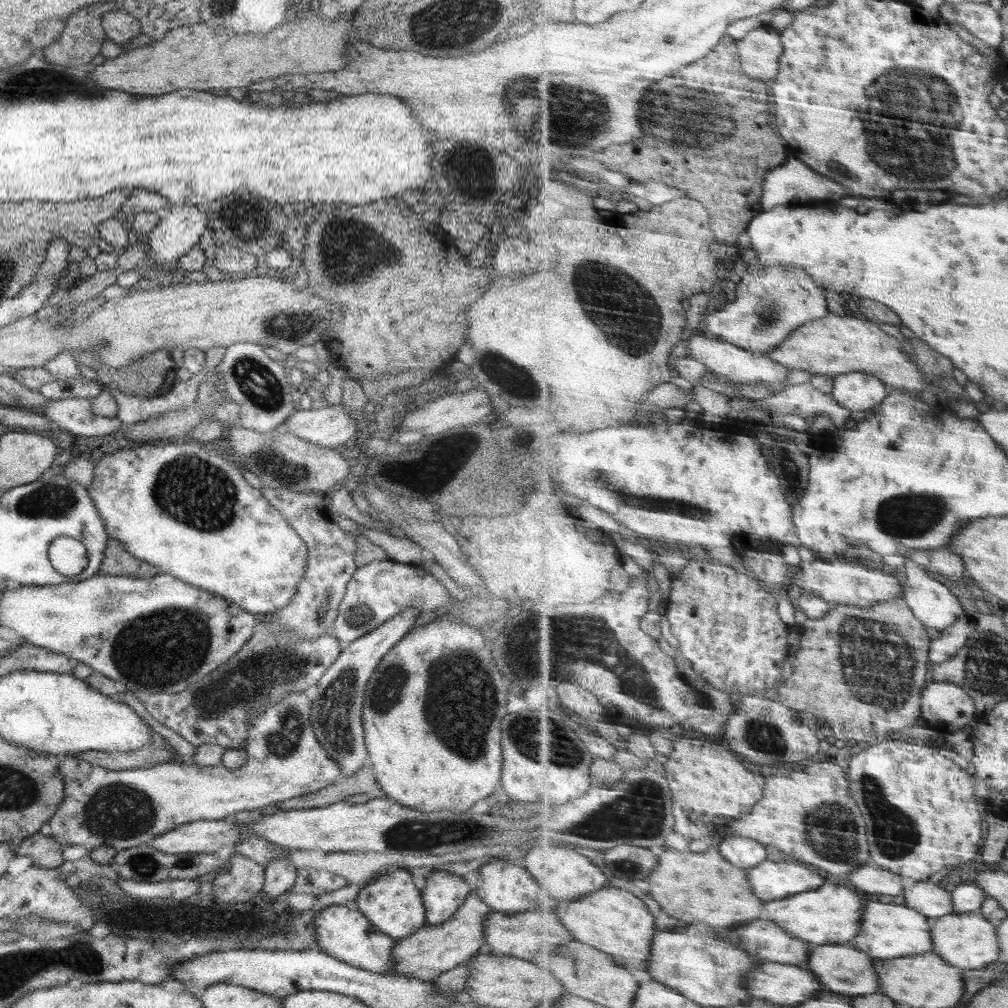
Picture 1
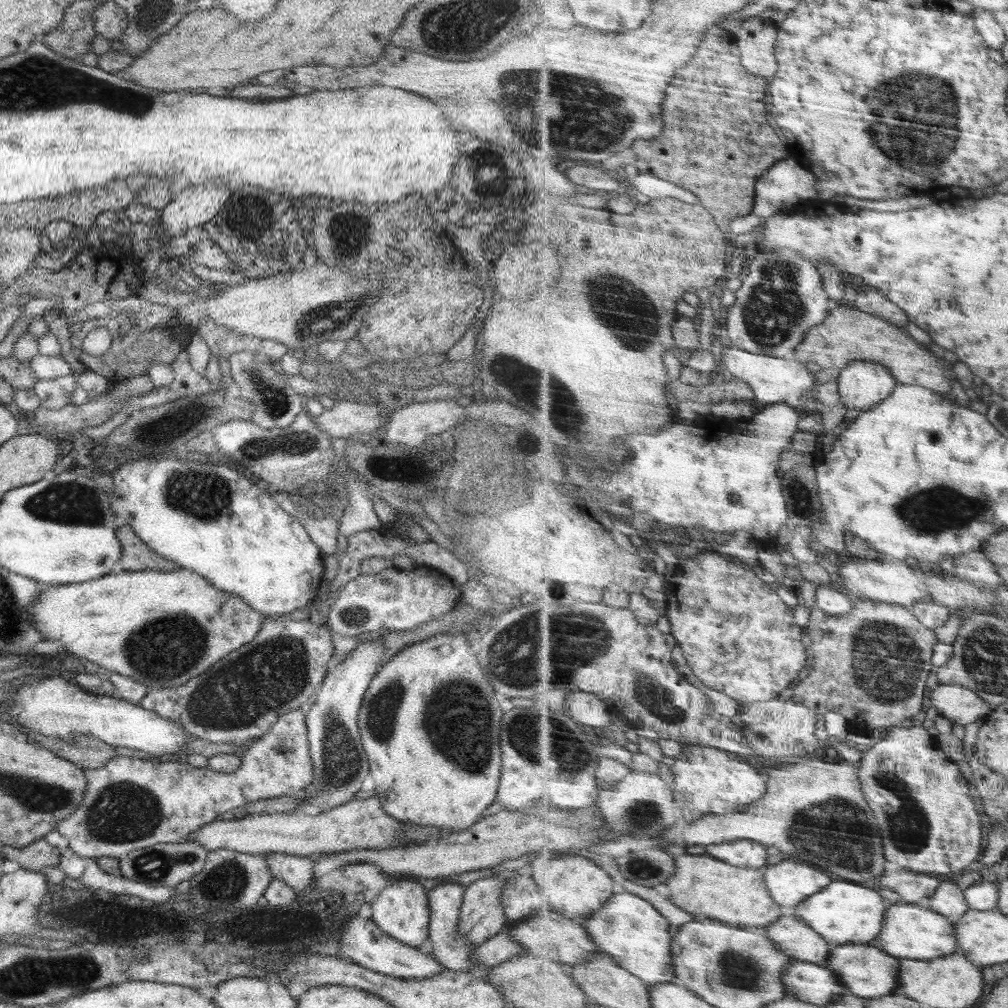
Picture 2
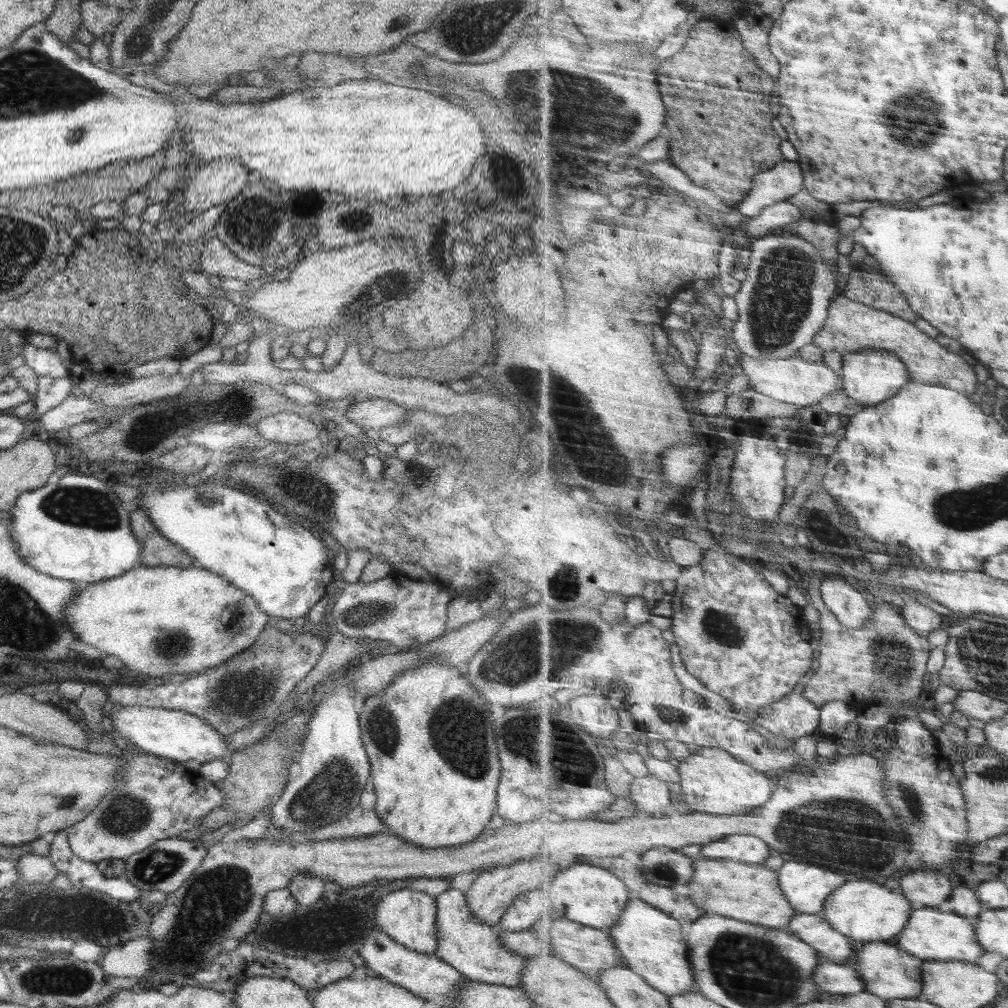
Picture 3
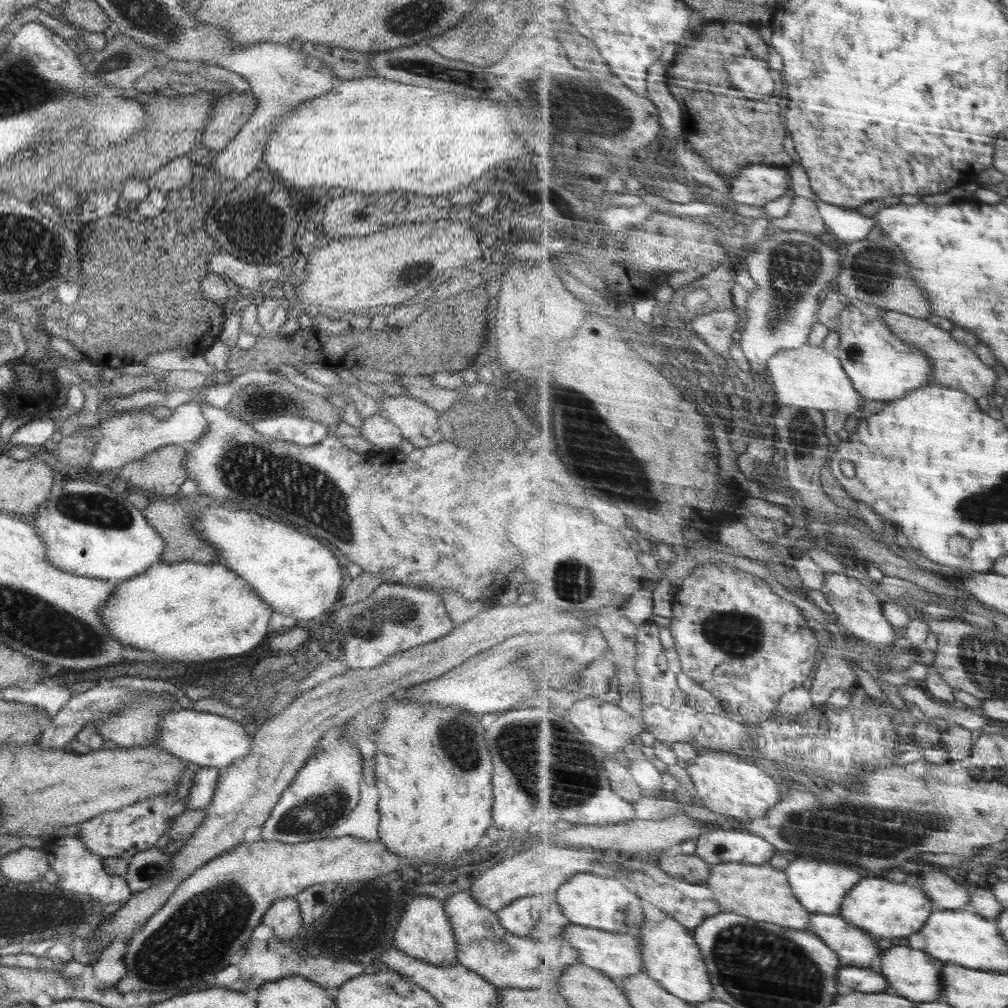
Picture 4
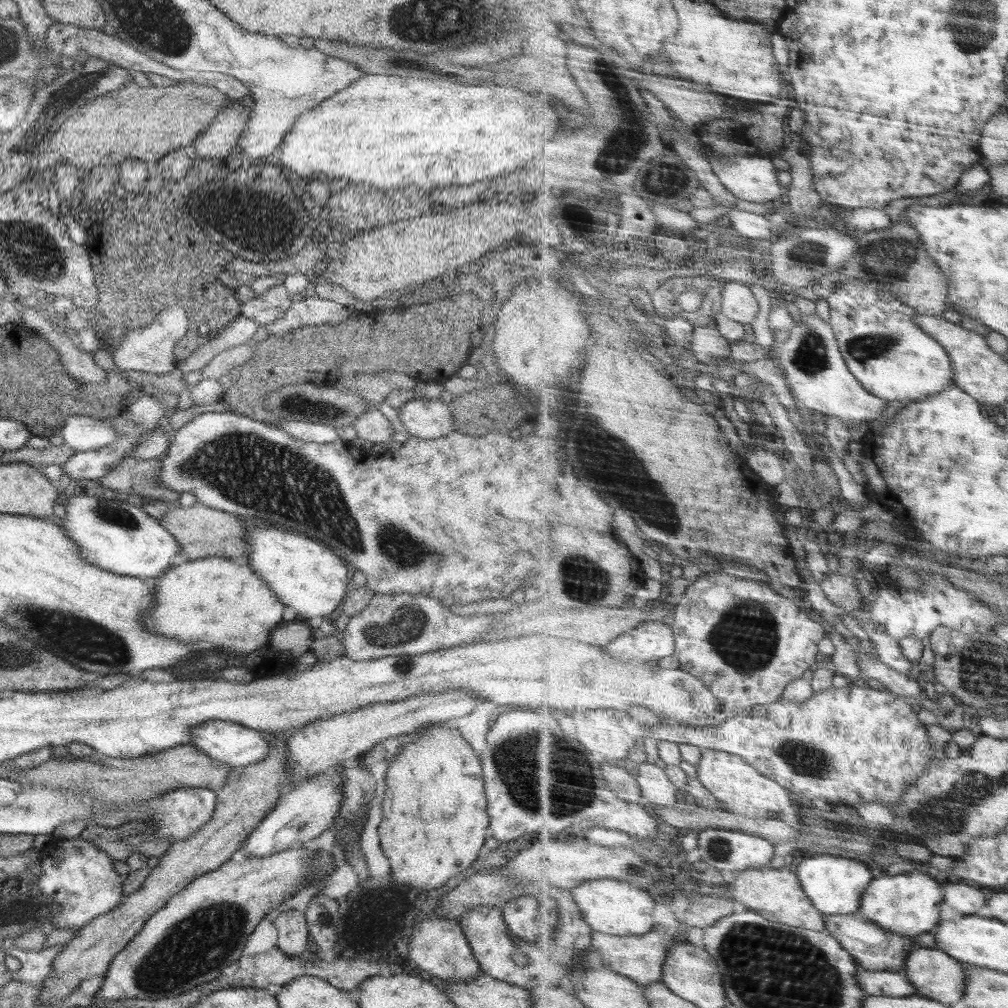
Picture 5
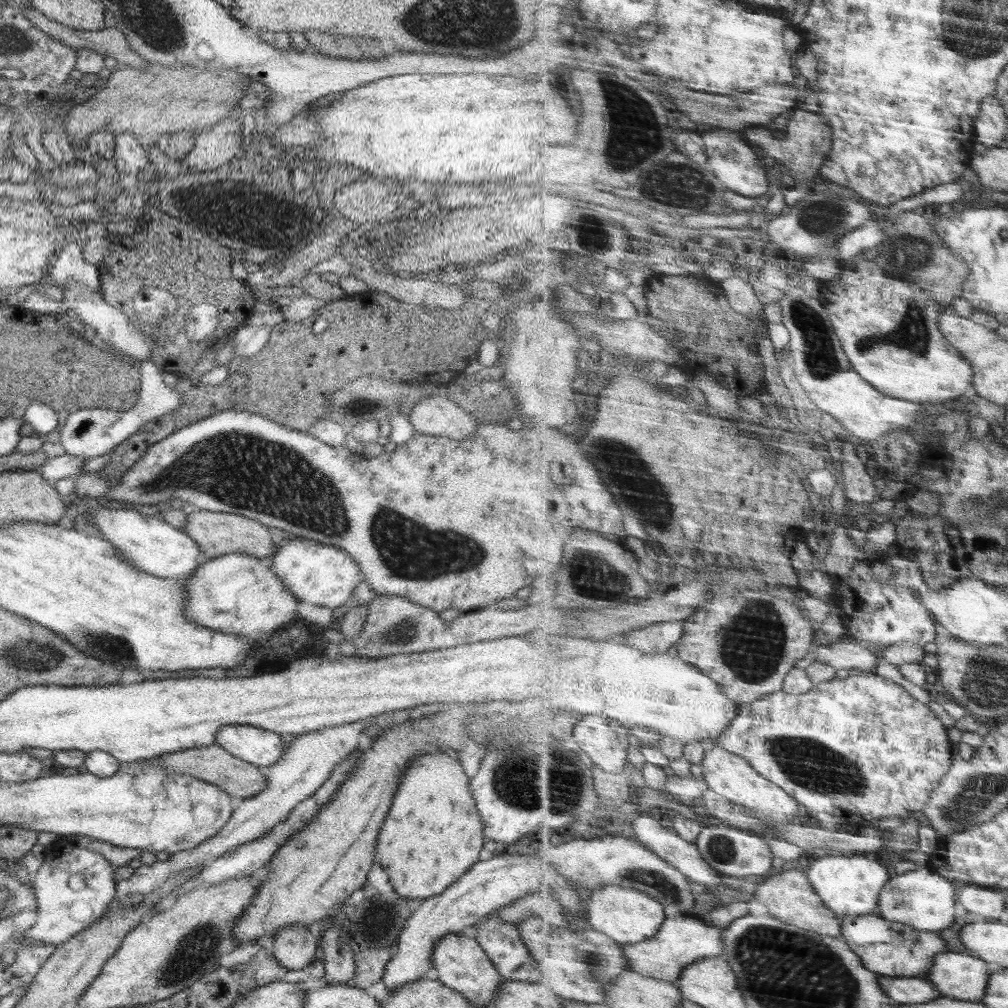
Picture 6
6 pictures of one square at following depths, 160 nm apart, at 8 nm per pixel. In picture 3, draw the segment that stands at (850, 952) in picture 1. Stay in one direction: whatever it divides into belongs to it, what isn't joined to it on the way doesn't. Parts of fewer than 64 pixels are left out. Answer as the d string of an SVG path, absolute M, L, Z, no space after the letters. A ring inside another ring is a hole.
M885 941L865 943L857 950L857 955L853 956L850 964L864 976L868 984L867 990L878 996L892 1000L920 997L925 988L924 964L926 960L904 950Z

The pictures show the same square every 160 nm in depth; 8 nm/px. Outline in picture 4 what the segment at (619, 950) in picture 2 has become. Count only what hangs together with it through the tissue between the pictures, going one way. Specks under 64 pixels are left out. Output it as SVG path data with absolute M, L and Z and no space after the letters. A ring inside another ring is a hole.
M668 915L662 921L645 918L641 926L641 943L644 944L645 973L659 980L664 988L691 1003L702 1003L716 998L712 972L705 959L705 953L696 936L690 933L678 919Z

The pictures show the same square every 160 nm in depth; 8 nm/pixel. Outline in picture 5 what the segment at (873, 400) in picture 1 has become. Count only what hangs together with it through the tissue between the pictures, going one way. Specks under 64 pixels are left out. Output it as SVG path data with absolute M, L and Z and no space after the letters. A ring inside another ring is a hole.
M851 279L838 287L828 301L831 307L830 323L837 333L841 351L850 370L876 396L890 401L913 402L928 399L930 395L937 395L956 385L956 364L945 345L919 326L916 318L922 315L921 312L890 292L887 286L877 286L873 281L864 279Z

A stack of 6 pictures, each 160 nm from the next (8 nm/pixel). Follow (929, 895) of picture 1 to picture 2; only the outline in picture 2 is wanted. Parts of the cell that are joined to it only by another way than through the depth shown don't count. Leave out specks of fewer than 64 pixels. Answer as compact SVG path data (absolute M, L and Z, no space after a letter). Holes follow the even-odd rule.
M945 882L940 888L936 889L936 894L921 900L919 905L932 908L956 922L967 912L970 912L971 909L971 905L966 898L965 890L962 890L954 882Z

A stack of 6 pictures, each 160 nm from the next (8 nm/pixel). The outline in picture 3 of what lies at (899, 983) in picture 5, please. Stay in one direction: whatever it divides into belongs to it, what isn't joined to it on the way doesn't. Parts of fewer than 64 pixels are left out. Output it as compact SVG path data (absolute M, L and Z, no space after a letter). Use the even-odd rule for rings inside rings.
M823 961L816 970L816 979L826 996L860 994L868 988L864 976L850 963Z

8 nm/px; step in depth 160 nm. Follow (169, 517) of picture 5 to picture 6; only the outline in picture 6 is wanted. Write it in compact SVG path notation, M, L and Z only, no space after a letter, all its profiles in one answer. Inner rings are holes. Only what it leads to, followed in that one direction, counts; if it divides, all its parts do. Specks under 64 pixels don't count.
M197 509L187 516L182 530L196 541L206 559L230 553L244 553L267 561L276 550L276 543L272 541L272 534L266 525L237 514Z

